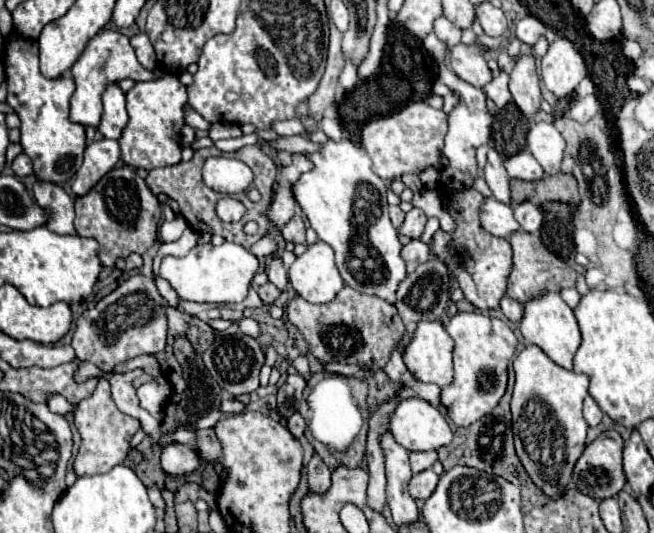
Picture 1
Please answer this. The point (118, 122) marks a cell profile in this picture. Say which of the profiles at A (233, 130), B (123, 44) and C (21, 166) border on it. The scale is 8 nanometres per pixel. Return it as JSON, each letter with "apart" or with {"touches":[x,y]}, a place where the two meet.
{"A":"apart","B":{"touches":[102,102]},"C":"apart"}

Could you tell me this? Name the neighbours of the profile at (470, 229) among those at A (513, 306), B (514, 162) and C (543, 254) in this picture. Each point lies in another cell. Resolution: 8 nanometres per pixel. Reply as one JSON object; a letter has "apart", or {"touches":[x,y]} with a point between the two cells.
{"A":{"touches":[500,300]},"B":"apart","C":{"touches":[511,265]}}

